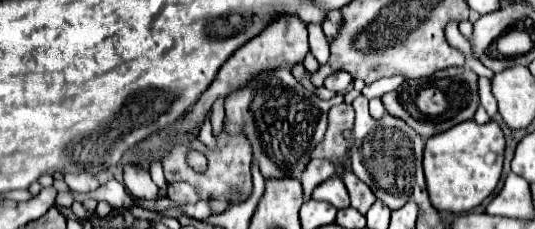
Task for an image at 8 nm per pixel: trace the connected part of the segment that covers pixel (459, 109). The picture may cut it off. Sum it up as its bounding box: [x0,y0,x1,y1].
[381,68,479,138]

